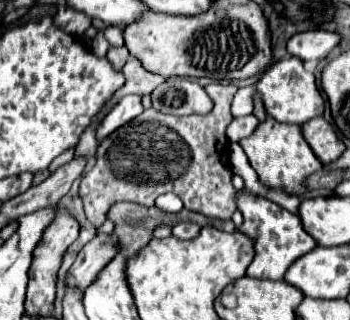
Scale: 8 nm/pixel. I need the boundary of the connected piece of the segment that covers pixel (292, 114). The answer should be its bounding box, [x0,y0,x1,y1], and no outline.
[256,55,324,125]

